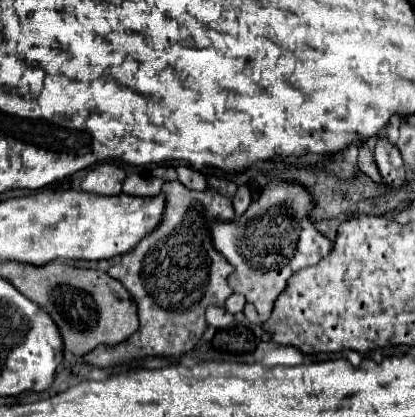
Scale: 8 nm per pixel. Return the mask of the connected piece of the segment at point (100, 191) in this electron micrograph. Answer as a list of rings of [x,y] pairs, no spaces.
[[[99,163],[83,179],[81,191],[95,195],[119,195],[125,175],[125,169],[113,163]]]

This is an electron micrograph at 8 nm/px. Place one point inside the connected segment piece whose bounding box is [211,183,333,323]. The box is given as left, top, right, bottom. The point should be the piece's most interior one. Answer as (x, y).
(273, 239)

